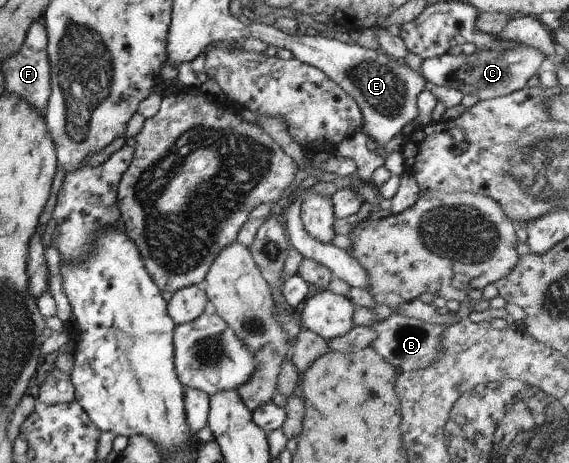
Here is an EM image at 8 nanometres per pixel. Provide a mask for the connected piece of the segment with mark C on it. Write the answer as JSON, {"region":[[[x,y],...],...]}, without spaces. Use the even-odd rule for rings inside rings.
{"region":[[[518,46],[508,49],[508,51],[500,50],[499,52],[497,50],[478,49],[478,53],[466,56],[462,53],[457,56],[442,54],[438,57],[423,59],[420,63],[420,73],[426,82],[430,82],[434,86],[454,88],[462,92],[463,95],[476,94],[480,100],[485,100],[494,96],[509,94],[526,86],[527,79],[537,74],[538,67],[544,56],[545,53],[541,53],[536,48],[530,46]]]}

